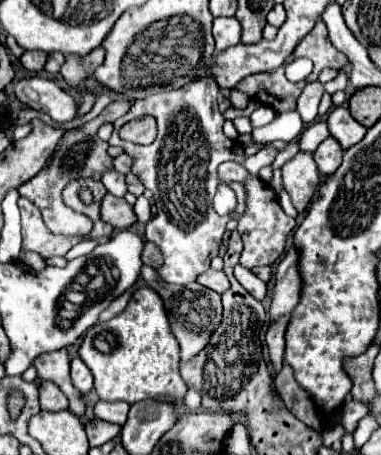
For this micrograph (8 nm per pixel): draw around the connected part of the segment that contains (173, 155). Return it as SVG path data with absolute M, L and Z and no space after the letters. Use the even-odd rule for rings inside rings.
M207 72L179 90L153 94L133 102L129 112L117 122L113 122L115 130L109 138L109 144L125 148L125 152L135 158L133 174L147 190L153 192L157 216L149 220L145 238L159 246L163 254L163 266L157 268L157 274L163 282L169 284L187 286L209 268L211 258L217 256L217 248L227 230L227 222L233 218L219 216L213 210L213 196L219 184L217 166L225 160L243 162L247 172L257 178L259 170L263 166L269 166L277 156L275 148L263 148L253 156L245 156L243 146L235 140L229 140L221 130L225 118L217 110L217 96L219 86L211 78L211 72ZM133 114L155 116L159 134L153 144L139 146L119 138L119 128L129 122Z

